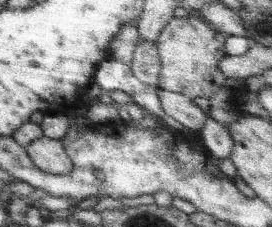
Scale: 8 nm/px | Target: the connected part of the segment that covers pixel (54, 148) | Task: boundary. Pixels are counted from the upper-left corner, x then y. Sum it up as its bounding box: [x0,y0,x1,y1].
[25,136,73,174]

